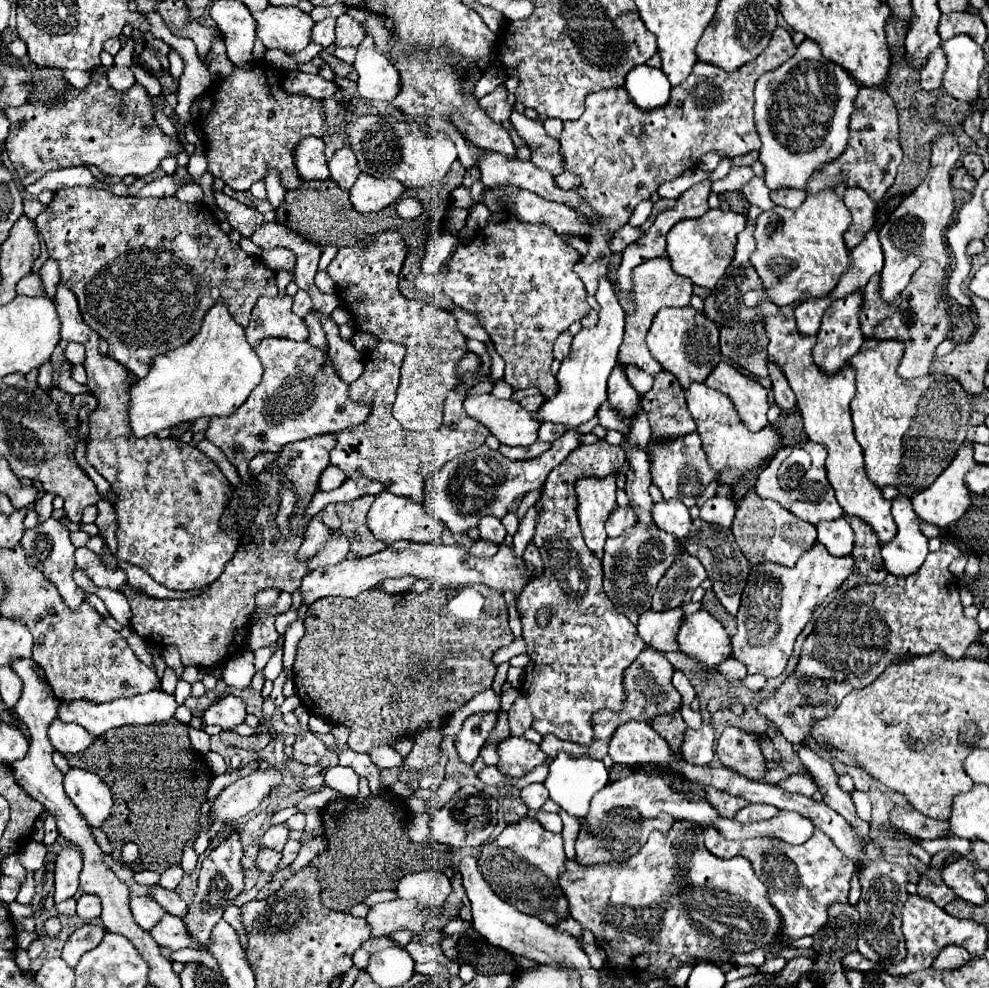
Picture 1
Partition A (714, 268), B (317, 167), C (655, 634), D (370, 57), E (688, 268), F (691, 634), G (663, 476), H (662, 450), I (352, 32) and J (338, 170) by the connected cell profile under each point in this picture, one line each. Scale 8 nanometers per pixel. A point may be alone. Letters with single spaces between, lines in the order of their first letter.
A E
B
C
D
F
G H
I
J

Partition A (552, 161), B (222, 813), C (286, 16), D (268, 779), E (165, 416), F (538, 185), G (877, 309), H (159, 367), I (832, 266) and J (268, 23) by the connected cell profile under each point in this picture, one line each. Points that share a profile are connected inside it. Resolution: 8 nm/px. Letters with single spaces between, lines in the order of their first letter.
A
B D
C J
E H
F
G
I

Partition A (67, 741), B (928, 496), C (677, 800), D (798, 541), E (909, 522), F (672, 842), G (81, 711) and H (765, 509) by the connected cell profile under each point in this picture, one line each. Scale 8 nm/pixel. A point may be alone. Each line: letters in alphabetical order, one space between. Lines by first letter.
A
B
C
D H
E
F
G

